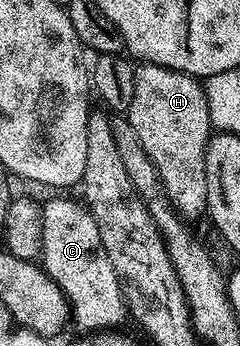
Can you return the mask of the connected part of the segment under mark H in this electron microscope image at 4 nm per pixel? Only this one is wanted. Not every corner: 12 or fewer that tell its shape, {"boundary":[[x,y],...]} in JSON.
{"boundary":[[140,62],[125,112],[187,221],[213,126],[196,76]]}

